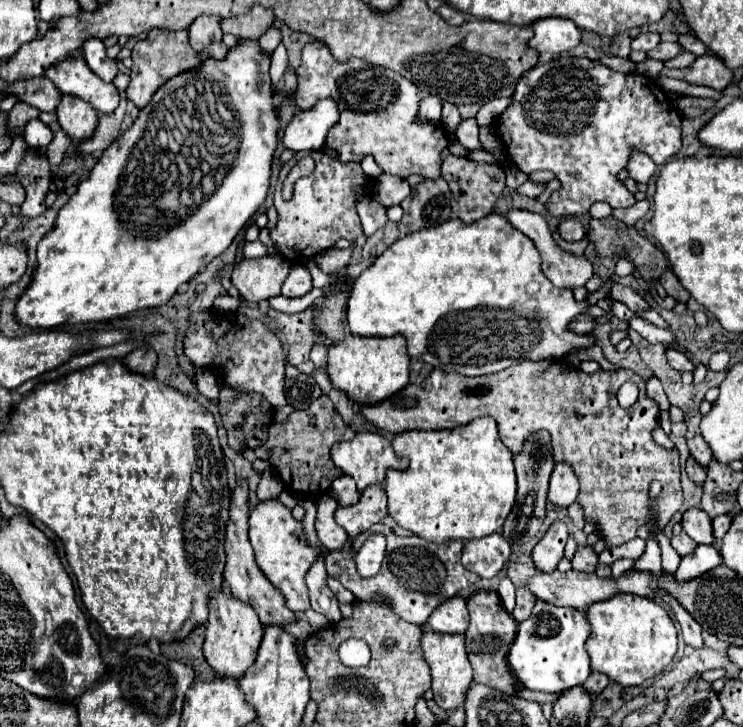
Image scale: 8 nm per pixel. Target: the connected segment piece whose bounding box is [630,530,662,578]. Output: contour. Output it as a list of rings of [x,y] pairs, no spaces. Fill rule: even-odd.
[[[652,530],[652,538],[646,542],[646,550],[644,554],[634,562],[634,566],[630,570],[638,570],[638,572],[650,572],[654,576],[662,576],[662,566],[660,566],[660,548],[654,540],[656,530]]]

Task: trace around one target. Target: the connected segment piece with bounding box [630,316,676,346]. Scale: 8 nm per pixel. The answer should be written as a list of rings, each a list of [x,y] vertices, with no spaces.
[[[634,316],[634,318],[630,320],[630,326],[632,326],[636,332],[640,332],[646,340],[650,340],[652,344],[668,346],[676,343],[674,333],[672,333],[671,330],[658,328],[658,326],[654,326],[654,324],[650,324],[648,320],[642,320],[642,318],[638,318],[638,316]]]

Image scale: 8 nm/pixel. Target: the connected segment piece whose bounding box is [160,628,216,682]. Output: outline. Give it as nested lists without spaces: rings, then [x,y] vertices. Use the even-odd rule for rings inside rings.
[[[196,628],[196,632],[192,632],[192,636],[184,640],[184,644],[180,642],[160,644],[160,648],[168,660],[180,660],[182,664],[188,664],[194,670],[196,680],[210,682],[214,680],[216,674],[212,674],[208,662],[202,656],[202,644],[204,644],[204,628]]]

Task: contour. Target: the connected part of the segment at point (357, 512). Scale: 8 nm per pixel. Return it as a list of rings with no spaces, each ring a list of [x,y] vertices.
[[[372,484],[366,488],[356,506],[338,506],[334,512],[334,520],[348,532],[348,536],[356,538],[366,532],[372,524],[378,524],[386,516],[386,492],[382,484]]]

